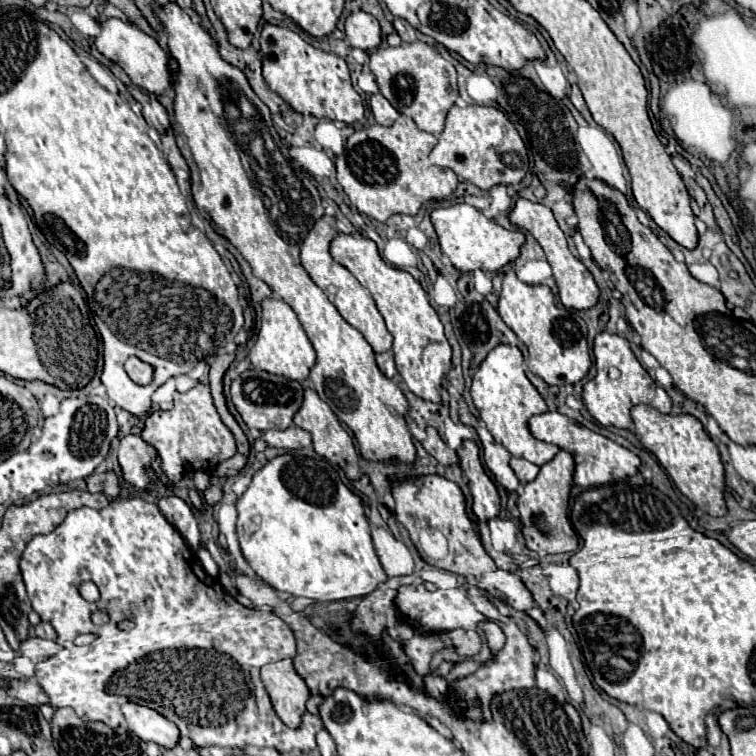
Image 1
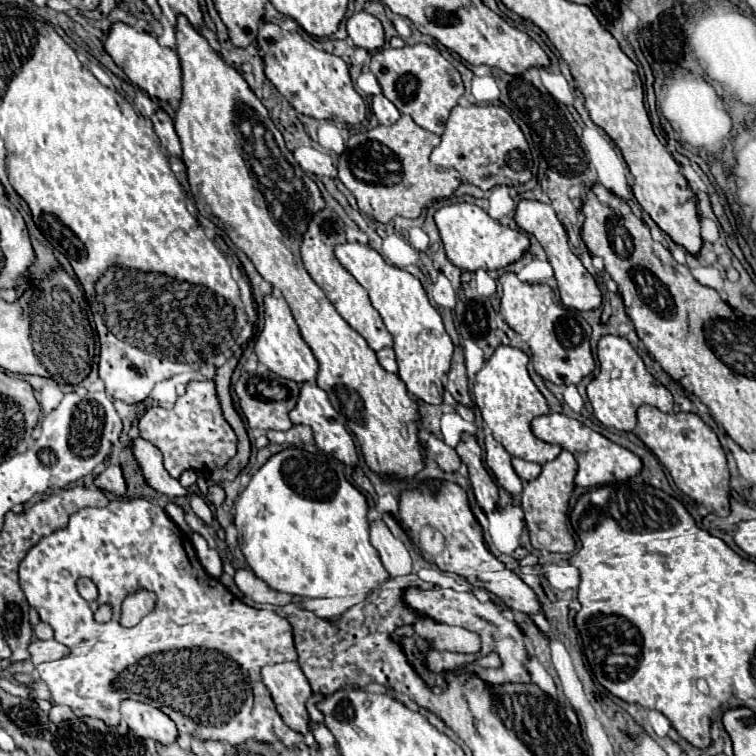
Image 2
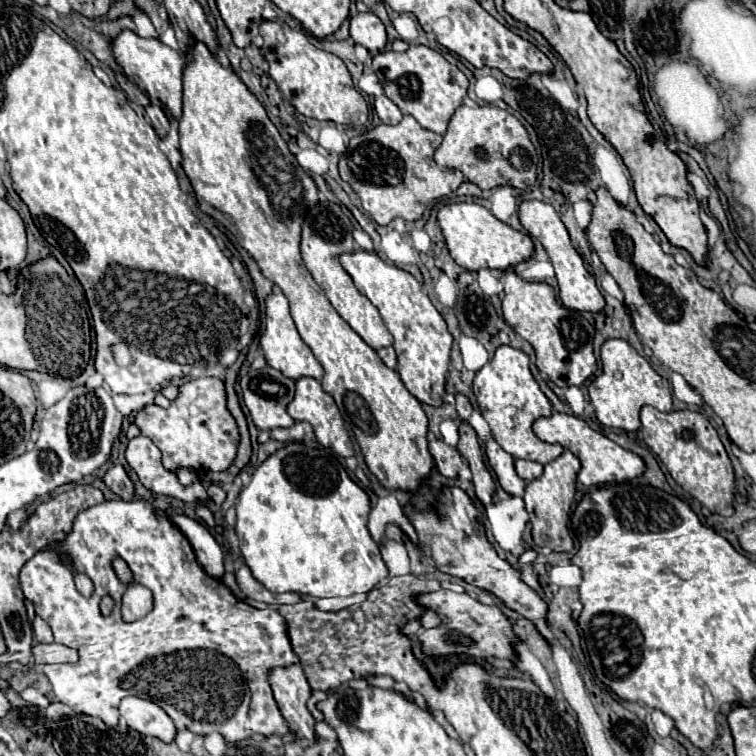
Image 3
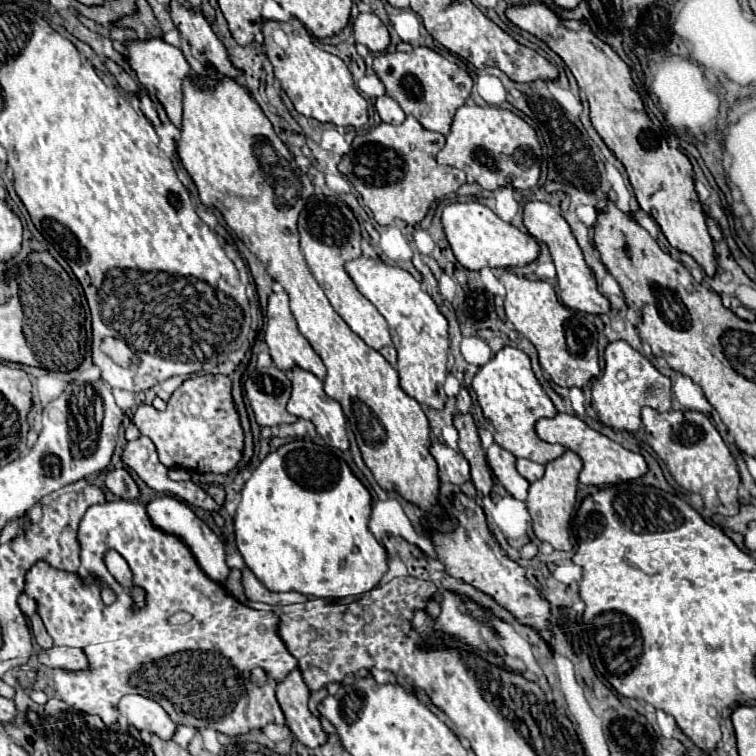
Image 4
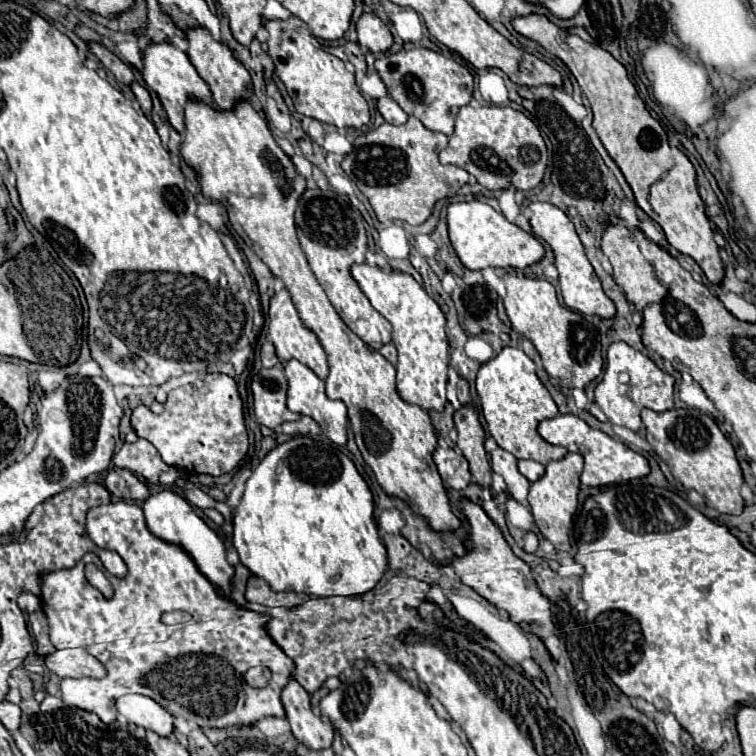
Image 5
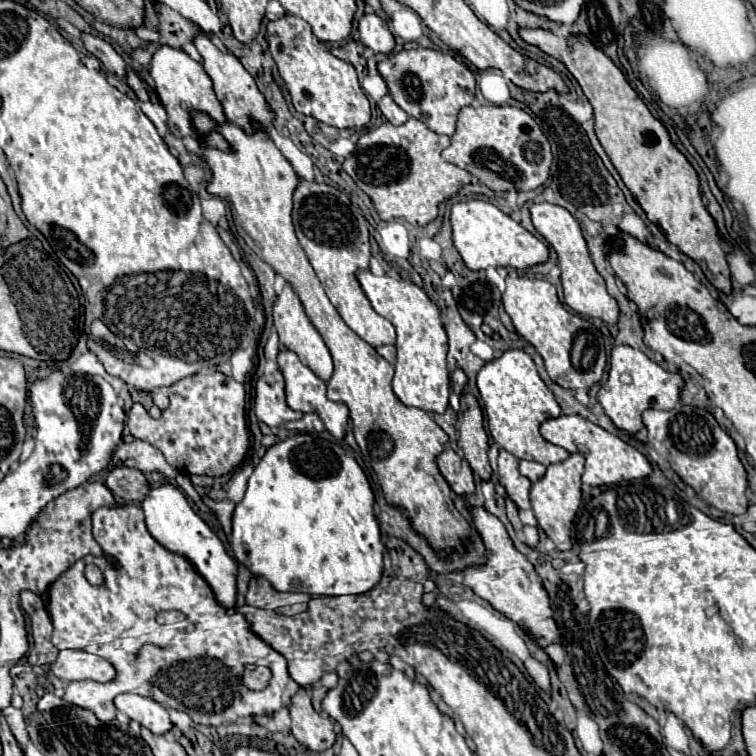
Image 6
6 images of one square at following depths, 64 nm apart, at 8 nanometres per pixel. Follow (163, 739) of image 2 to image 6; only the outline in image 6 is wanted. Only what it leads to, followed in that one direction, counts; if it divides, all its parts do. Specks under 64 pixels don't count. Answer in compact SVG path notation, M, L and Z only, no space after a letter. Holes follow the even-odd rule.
M120 694L114 704L130 720L146 726L154 734L166 734L172 728L168 710L152 698L138 694Z

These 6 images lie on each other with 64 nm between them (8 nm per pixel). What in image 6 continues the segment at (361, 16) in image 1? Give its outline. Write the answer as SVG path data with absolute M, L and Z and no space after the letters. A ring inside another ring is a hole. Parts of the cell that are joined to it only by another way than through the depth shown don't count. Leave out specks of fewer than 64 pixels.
M364 14L358 22L358 32L360 32L360 42L374 50L374 52L382 52L382 54L390 54L394 48L394 36L388 30L388 24L378 18L376 14Z

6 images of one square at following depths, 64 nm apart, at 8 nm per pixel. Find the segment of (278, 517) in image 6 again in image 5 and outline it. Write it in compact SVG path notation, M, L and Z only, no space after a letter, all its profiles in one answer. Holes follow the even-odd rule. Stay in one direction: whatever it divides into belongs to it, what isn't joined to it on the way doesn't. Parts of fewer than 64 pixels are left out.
M298 436L270 450L248 478L232 522L240 562L252 574L264 578L274 592L358 596L372 590L388 568L386 548L374 524L372 492L352 460L326 440L318 442L308 436Z

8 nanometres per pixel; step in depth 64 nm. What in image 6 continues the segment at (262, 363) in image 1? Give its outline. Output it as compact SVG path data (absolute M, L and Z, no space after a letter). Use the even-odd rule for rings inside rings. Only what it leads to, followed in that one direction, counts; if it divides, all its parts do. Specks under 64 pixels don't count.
M286 284L284 290L276 296L274 300L274 308L272 308L272 316L274 316L274 328L278 332L280 338L280 348L290 350L294 354L298 354L300 362L306 364L318 378L328 380L332 376L332 358L330 352L322 340L322 336L318 334L318 330L312 326L312 322L306 318L306 312L302 310L302 304L296 296L296 292Z

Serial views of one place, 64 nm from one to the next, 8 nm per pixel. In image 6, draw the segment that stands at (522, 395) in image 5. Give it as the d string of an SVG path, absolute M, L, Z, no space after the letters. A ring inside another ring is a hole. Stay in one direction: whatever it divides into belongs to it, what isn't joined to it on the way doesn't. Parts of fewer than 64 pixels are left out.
M506 350L500 358L486 362L478 372L478 390L488 418L488 430L500 448L520 460L534 460L544 466L562 462L570 456L568 450L554 446L540 436L540 424L560 416L560 406L538 376L534 360L524 350Z

